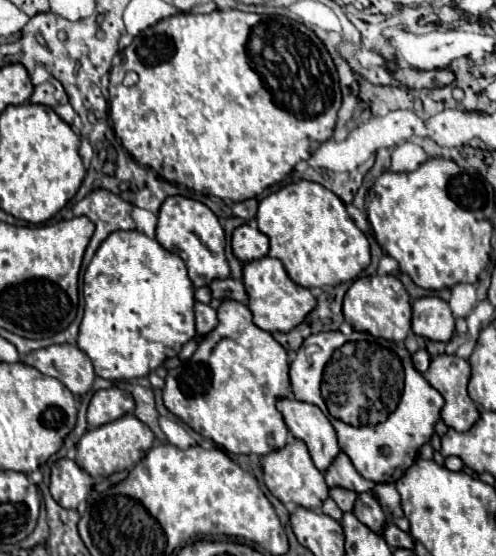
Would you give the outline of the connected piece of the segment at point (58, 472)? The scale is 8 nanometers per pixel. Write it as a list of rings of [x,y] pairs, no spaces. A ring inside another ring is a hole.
[[[61,458],[55,460],[51,466],[51,496],[57,504],[65,508],[77,508],[81,500],[87,498],[87,494],[93,488],[93,478],[85,474],[73,460]]]

